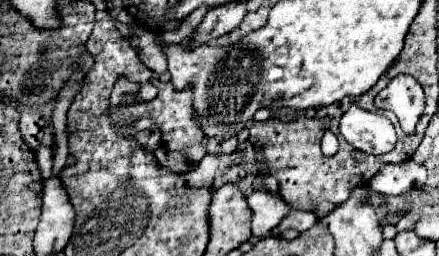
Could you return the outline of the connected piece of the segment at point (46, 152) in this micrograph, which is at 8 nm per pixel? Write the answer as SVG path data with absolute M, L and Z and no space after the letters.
M39 145L39 147L35 149L35 157L37 157L37 163L39 163L39 169L41 169L41 175L43 175L43 179L51 177L53 149L51 149L51 147L43 147L43 145Z

